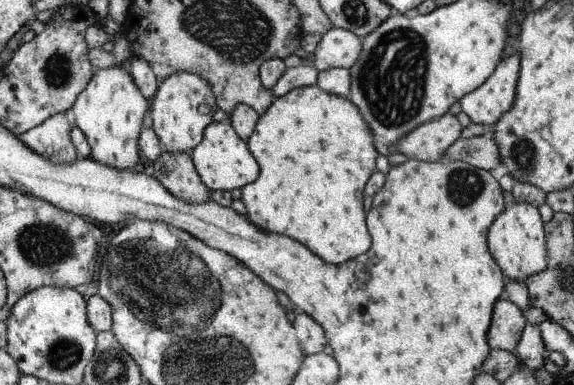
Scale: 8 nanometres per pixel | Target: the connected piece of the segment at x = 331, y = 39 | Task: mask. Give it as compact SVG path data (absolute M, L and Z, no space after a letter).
M332 27L322 35L312 60L319 71L334 67L349 69L361 55L362 47L363 37L340 27Z

